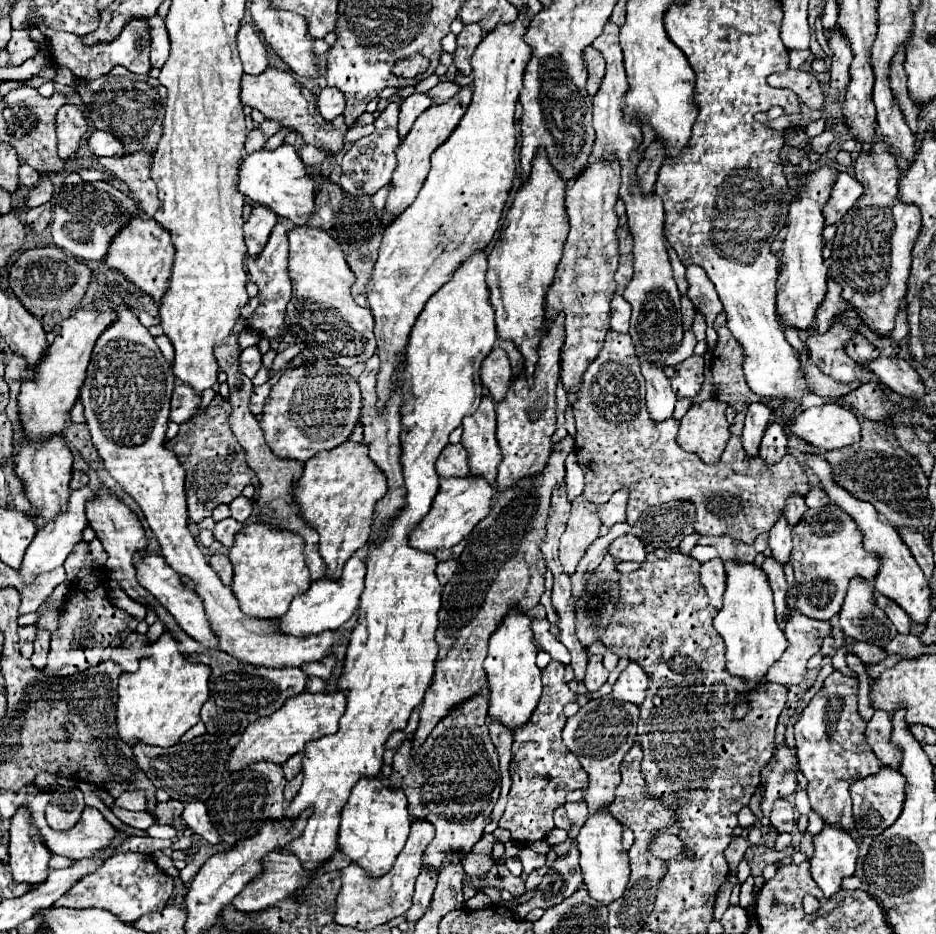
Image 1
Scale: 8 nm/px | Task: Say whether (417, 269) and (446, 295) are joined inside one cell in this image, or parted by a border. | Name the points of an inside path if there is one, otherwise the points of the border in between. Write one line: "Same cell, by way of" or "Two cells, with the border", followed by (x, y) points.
Two cells, with the border (404, 363), (406, 362), (406, 351), (409, 345), (411, 330), (429, 298), (441, 286), (449, 282), (463, 262), (466, 262), (475, 252), (485, 251)

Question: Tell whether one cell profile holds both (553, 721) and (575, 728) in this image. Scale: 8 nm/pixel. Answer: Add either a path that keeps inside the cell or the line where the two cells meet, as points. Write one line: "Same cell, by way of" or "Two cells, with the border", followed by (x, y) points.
Two cells, with the border (566, 719), (566, 724), (562, 731), (563, 742), (577, 756), (581, 766), (583, 766), (588, 774), (588, 788), (583, 791)

